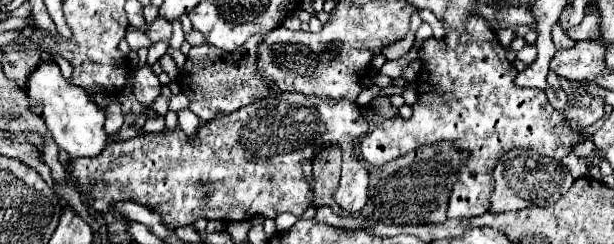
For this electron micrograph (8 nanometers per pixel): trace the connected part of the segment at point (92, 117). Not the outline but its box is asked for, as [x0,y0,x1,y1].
[28,62,108,158]

